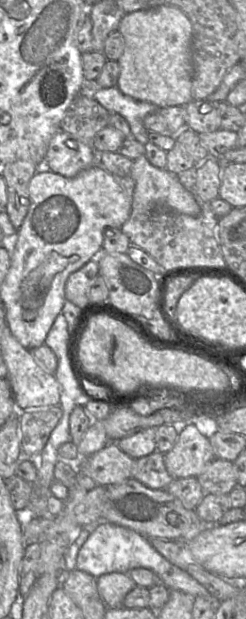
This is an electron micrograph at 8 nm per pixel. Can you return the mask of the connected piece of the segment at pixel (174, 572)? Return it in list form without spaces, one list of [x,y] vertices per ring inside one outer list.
[[[100,521],[92,527],[86,527],[89,530],[89,537],[86,542],[80,548],[77,560],[76,569],[86,572],[96,579],[104,574],[112,572],[127,573],[129,570],[134,568],[147,568],[153,571],[159,578],[160,583],[165,585],[170,590],[180,590],[193,597],[202,596],[207,599],[213,599],[212,595],[208,590],[203,587],[197,580],[190,576],[187,572],[178,568],[177,566],[171,564],[167,559],[165,559],[150,543],[149,539],[126,527],[115,525],[107,521]]]

